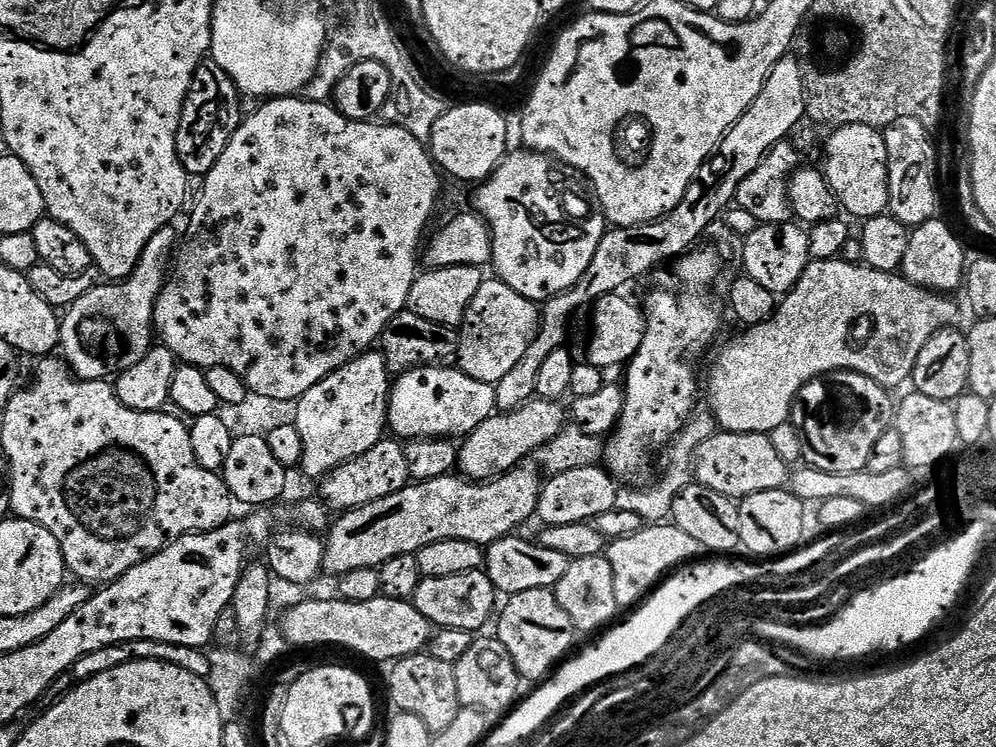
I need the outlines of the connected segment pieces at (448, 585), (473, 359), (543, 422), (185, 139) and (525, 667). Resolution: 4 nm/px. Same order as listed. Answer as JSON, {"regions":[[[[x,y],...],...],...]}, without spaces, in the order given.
{"regions":[[[[487,571],[467,572],[466,574],[450,574],[446,578],[434,578],[433,576],[425,576],[420,581],[418,590],[410,597],[411,603],[415,604],[416,609],[424,615],[426,619],[437,628],[457,628],[458,630],[466,630],[473,634],[479,633],[478,630],[487,622],[493,619],[494,613],[498,608],[498,593],[494,582],[488,576]]],[[[499,278],[485,279],[478,294],[474,294],[474,302],[470,302],[458,329],[460,371],[470,378],[478,378],[478,382],[493,386],[506,378],[506,374],[522,362],[522,354],[530,350],[530,342],[534,342],[540,328],[540,313],[537,301],[522,298],[518,290],[510,290],[510,286],[503,284]]],[[[533,398],[518,408],[501,411],[463,437],[459,445],[458,468],[469,480],[495,480],[519,468],[550,438],[554,438],[566,423],[566,408],[552,398]]],[[[214,62],[201,63],[188,91],[188,101],[184,103],[184,113],[180,119],[180,129],[176,135],[176,153],[189,177],[203,178],[222,158],[222,150],[238,130],[242,119],[240,112],[242,93],[222,66]]],[[[551,588],[522,590],[522,594],[507,597],[499,609],[498,620],[499,616],[500,625],[495,635],[502,646],[510,650],[510,658],[514,658],[516,668],[525,681],[543,681],[573,651],[571,648],[576,644],[576,623],[560,605],[560,600]]]]}

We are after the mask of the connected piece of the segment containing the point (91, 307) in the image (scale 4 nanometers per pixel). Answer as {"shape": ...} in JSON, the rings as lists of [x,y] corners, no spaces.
{"shape":[[[173,225],[154,234],[135,271],[119,282],[102,282],[72,304],[63,315],[60,350],[71,373],[79,380],[105,380],[145,357],[154,342],[153,307],[163,288],[166,271],[178,239]]]}

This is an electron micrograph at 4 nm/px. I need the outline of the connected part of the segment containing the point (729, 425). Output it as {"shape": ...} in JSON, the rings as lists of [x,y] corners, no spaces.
{"shape":[[[842,258],[812,260],[800,281],[779,301],[775,316],[764,324],[745,327],[741,336],[734,337],[717,354],[708,384],[706,380],[707,407],[723,431],[770,434],[789,423],[792,403],[797,403],[802,389],[829,372],[858,372],[893,390],[912,376],[918,356],[932,336],[955,325],[955,320],[952,298],[919,288],[903,275],[879,272],[864,264],[847,264]]]}

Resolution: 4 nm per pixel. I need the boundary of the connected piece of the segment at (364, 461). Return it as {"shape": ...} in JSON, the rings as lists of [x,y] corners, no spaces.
{"shape":[[[385,438],[370,446],[366,454],[338,466],[323,477],[321,484],[324,485],[321,486],[319,495],[325,504],[343,514],[351,508],[361,508],[370,502],[378,502],[378,498],[390,498],[390,494],[398,494],[398,490],[407,488],[411,480],[404,444],[396,438]]]}

